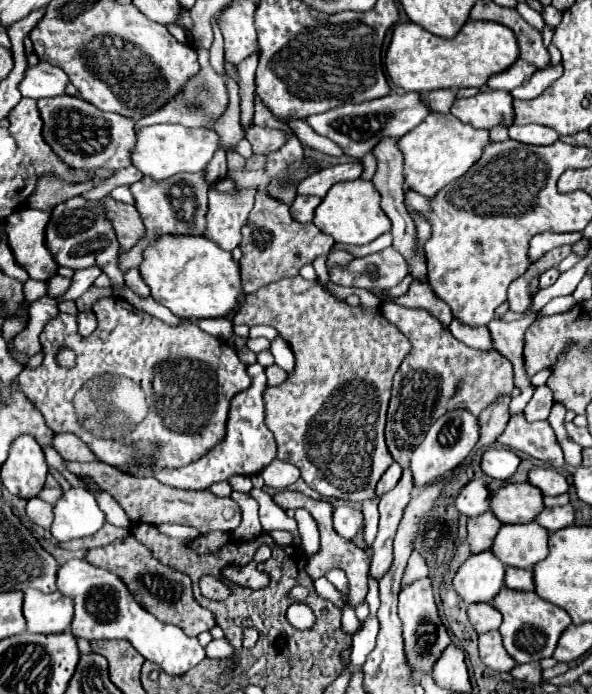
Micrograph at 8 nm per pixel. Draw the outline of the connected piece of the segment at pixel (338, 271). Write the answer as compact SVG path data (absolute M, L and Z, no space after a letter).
M392 246L378 254L356 258L346 268L334 268L328 272L332 282L338 286L356 286L366 290L390 290L410 274L404 256Z

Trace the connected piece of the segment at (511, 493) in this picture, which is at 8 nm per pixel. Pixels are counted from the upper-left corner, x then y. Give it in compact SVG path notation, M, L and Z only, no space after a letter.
M528 482L506 484L490 498L490 512L502 524L530 522L542 508L542 492Z

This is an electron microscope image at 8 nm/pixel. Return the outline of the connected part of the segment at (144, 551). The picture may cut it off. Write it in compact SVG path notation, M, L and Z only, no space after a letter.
M132 534L122 540L112 542L108 546L88 550L86 560L98 568L106 568L108 572L116 574L128 586L128 590L132 592L132 596L136 598L138 604L142 604L158 620L168 622L168 624L176 624L188 636L198 636L200 632L212 628L216 624L212 618L212 612L204 610L194 600L190 578L178 570L172 570L172 568L160 564L150 554L150 550L146 546L142 546L142 542L138 542Z

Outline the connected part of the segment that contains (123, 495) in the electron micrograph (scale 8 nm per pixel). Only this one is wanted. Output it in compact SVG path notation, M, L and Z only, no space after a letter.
M64 460L64 466L68 472L72 472L78 478L90 478L96 486L110 492L116 502L124 508L132 524L146 522L146 524L186 524L200 530L200 534L208 534L213 531L232 532L238 528L241 522L240 506L232 498L218 498L210 490L180 490L168 484L158 482L152 476L136 478L130 474L120 472L118 468L112 468L102 462L70 462Z

